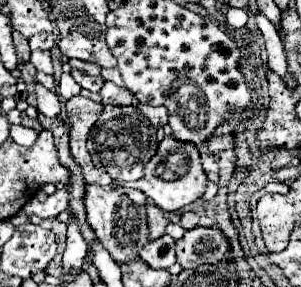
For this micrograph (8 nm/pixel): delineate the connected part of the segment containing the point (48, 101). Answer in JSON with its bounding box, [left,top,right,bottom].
[35,85,61,117]

